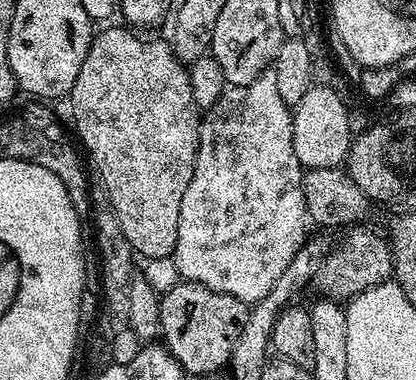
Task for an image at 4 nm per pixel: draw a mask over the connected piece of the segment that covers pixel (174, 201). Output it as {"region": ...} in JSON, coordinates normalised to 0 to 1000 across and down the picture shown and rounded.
{"region":[[[303,66],[267,68],[226,92],[219,124],[195,168],[195,189],[185,189],[185,211],[175,221],[166,266],[171,266],[171,311],[180,318],[180,342],[200,371],[197,392],[219,403],[219,426],[238,445],[238,468],[257,497],[255,529],[272,547],[281,579],[291,589],[291,611],[300,611],[300,632],[310,632],[317,658],[327,671],[346,682],[409,679],[421,666],[425,642],[425,579],[435,568],[435,516],[445,516],[445,495],[454,495],[454,474],[464,474],[464,442],[474,421],[474,389],[478,387],[481,292],[466,258],[466,237],[459,229],[459,200],[452,176],[430,158],[413,132],[409,108],[389,111],[382,100],[341,100],[341,87],[308,74]]]}

